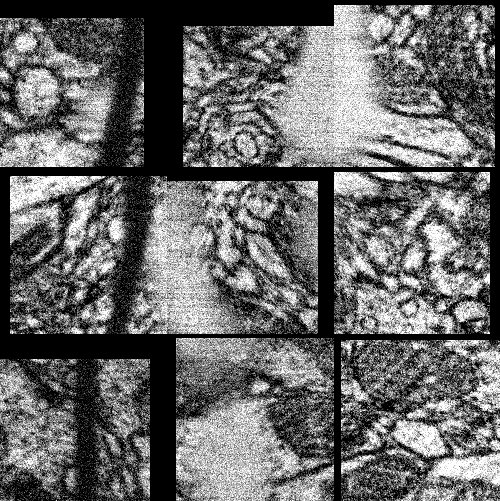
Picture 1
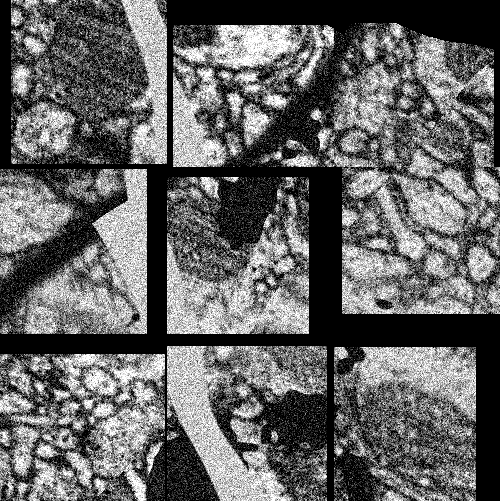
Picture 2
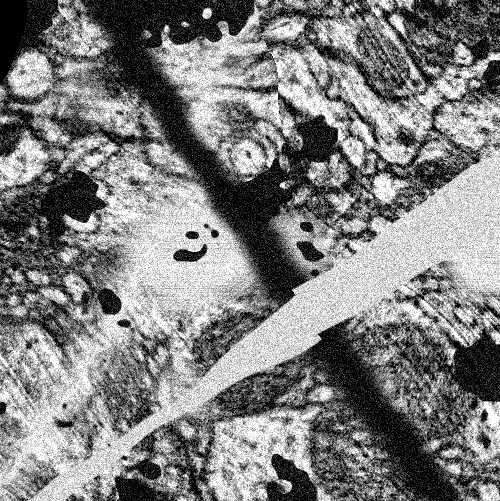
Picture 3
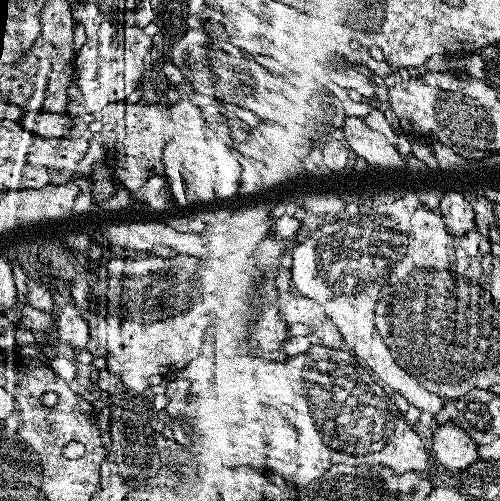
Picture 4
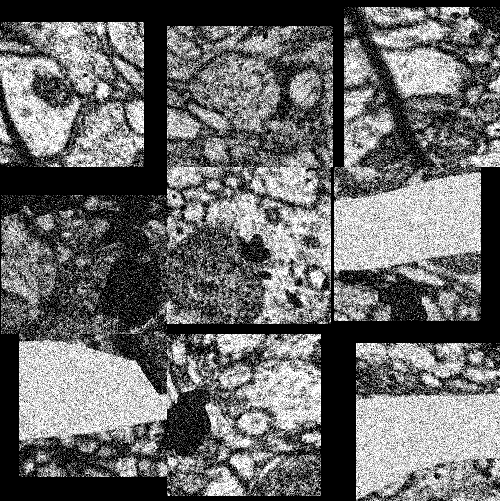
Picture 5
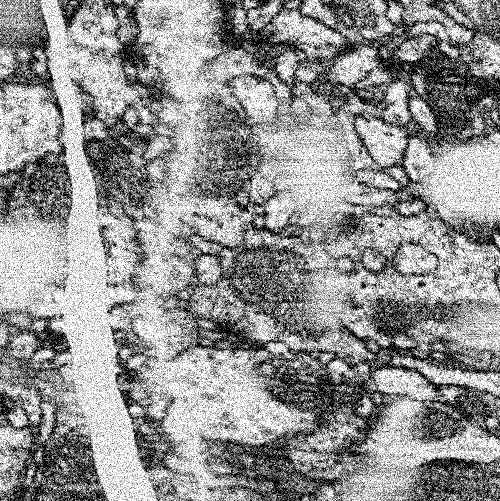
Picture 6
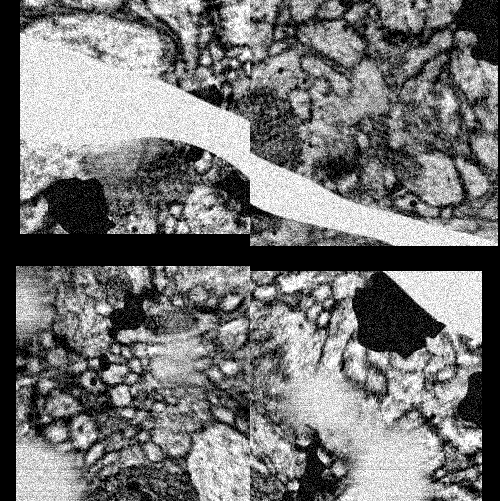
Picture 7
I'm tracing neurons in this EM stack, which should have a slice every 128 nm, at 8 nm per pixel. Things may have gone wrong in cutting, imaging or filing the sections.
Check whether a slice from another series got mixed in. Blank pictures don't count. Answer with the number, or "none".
none

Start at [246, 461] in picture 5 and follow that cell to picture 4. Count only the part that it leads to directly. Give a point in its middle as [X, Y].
[457, 213]

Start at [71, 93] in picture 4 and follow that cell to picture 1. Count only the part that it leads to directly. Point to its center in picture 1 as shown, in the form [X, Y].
[77, 91]

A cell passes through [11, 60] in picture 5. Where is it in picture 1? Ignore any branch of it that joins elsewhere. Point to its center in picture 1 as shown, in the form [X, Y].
[292, 430]

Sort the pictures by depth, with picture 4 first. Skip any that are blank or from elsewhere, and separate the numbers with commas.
4, 3, 1, 2, 6, 7, 5

